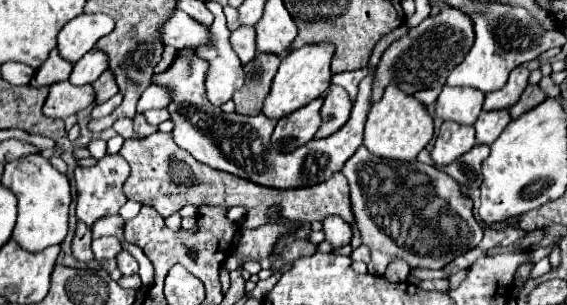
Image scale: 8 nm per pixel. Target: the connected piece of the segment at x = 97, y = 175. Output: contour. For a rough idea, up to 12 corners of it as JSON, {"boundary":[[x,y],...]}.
{"boundary":[[120,154],[78,166],[76,218],[118,214],[130,166]]}

